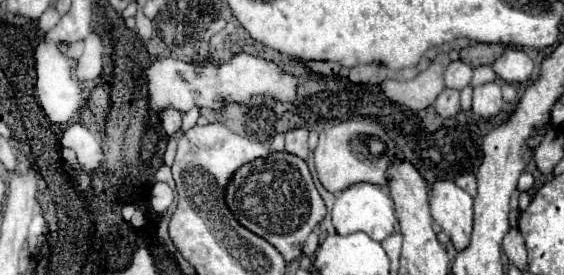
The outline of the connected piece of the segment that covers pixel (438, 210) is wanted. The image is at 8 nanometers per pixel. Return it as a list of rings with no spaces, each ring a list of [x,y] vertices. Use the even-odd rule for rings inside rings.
[[[438,181],[432,187],[430,209],[456,251],[464,251],[472,235],[472,197],[452,181]]]

